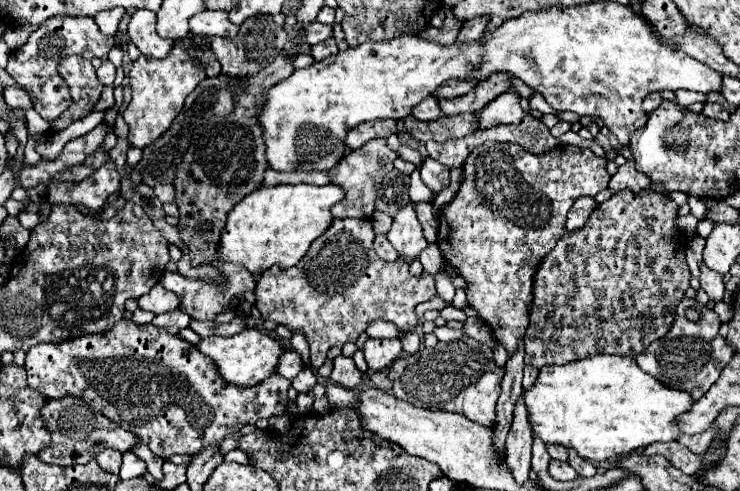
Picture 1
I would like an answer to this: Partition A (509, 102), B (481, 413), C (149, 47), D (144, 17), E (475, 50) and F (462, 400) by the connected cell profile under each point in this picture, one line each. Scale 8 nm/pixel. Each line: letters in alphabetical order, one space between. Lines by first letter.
A
B F
C D
E

